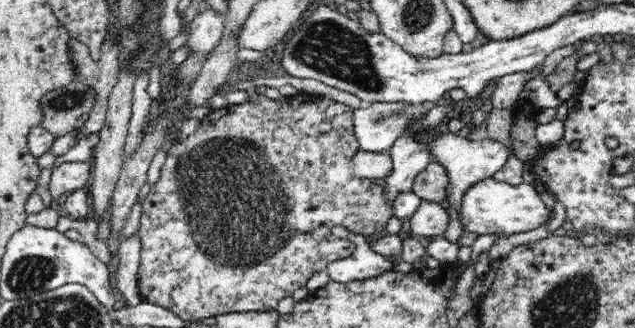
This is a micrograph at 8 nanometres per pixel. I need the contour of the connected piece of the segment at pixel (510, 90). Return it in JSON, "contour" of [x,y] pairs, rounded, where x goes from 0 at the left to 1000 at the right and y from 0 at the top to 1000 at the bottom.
{"contour":[[[852,198],[838,216],[816,216],[787,235],[780,277],[773,287],[775,320],[780,332],[805,332],[817,308],[817,284],[822,277],[825,256],[838,238],[850,232]]]}

